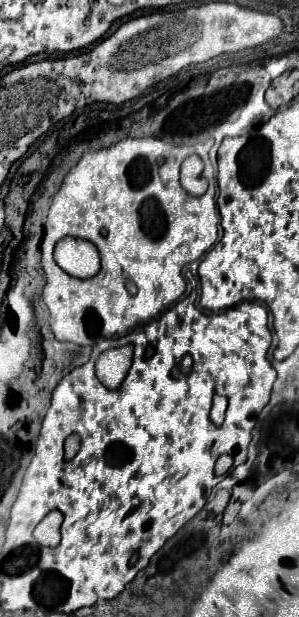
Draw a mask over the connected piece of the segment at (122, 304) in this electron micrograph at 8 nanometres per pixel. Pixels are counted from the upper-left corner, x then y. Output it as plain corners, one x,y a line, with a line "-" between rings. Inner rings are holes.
124,138
108,148
100,148
100,150
94,150
94,152
86,152
78,164
74,168
70,168
70,172
64,176
62,184
60,184
60,190
54,194
52,198
52,204
50,204
50,210
48,210
48,218
46,218
46,224
44,224
44,238
40,242
40,252
42,252
42,270
46,274
46,286
42,290
42,298
44,298
44,304
50,312
50,330
54,334
56,340
62,340
62,342
74,342
78,346
92,346
94,344
94,338
98,336
116,336
120,332
126,332
128,328
136,326
136,324
144,324
152,318
156,318
158,314
162,314
166,308
170,308
176,300
182,298
184,290
186,290
186,282
182,278
182,268
190,262
190,260
198,260
200,256
204,256
212,244
216,242
218,238
218,222
220,222
220,214
218,214
218,208
216,208
216,176
214,176
214,168
208,160
208,150
210,150
210,142
202,142
202,144
184,144
184,146
178,146
178,144
168,144
160,138
-
192,154
198,154
202,158
202,162
206,164
206,176
210,180
210,188
204,196
192,196
188,194
182,186
180,186
180,164
184,158
192,156
-
62,236
86,236
88,240
92,240
98,250
100,250
100,256
102,256
102,270
94,276
94,278
88,278
88,280
78,280
78,278
72,278
68,276
52,258
52,248
54,244
62,238

